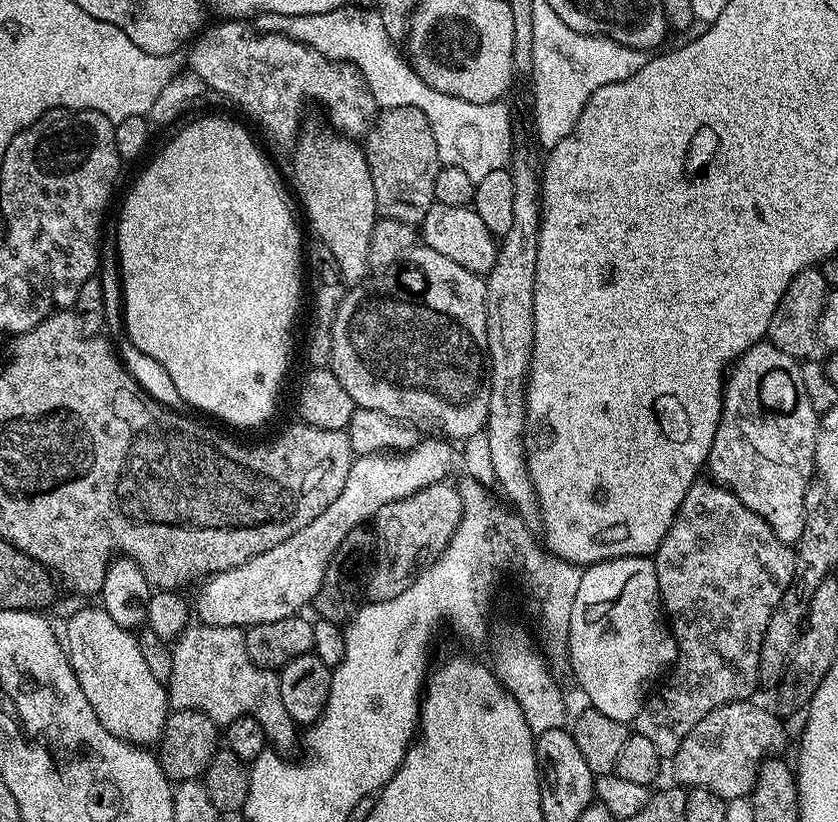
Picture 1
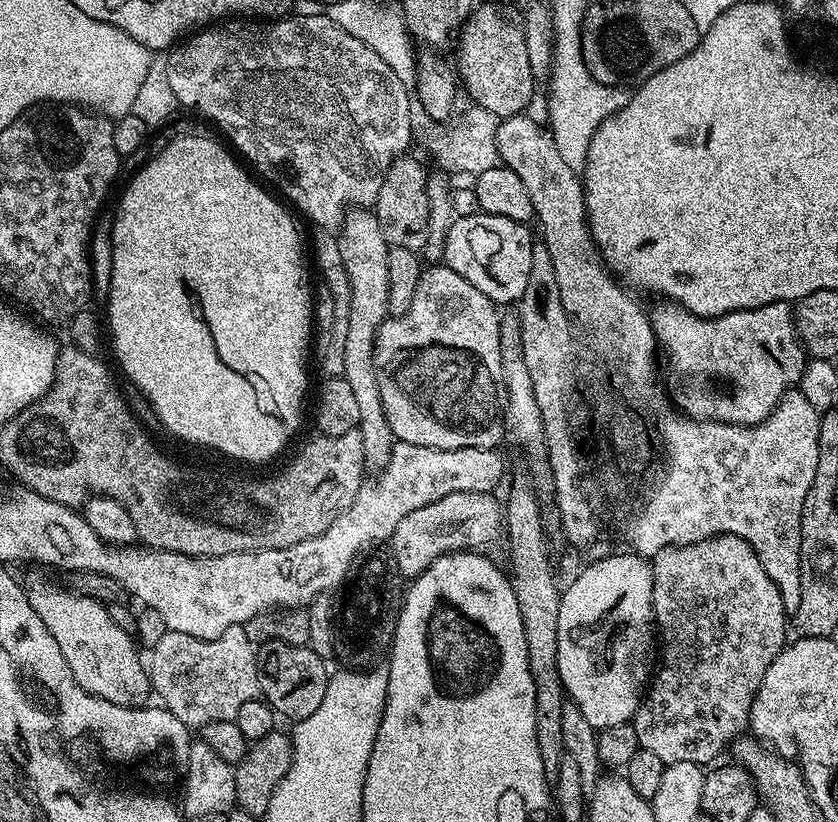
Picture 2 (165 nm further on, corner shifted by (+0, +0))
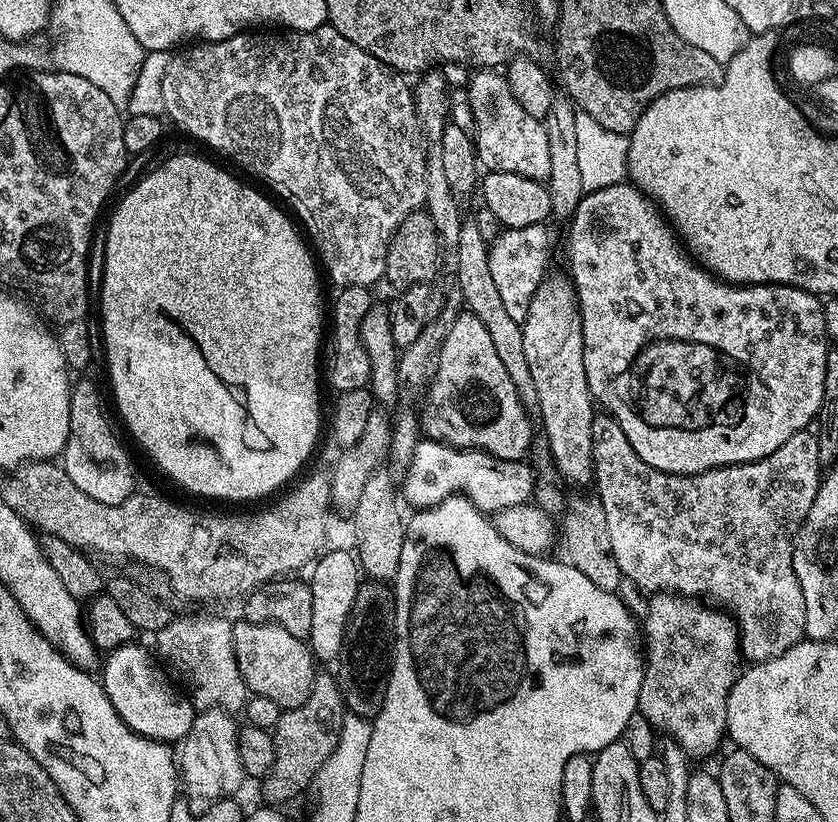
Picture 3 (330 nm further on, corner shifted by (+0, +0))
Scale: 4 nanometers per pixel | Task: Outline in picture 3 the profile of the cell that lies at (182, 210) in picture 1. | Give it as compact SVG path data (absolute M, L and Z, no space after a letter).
M172 156L162 161L153 172L146 173L117 202L108 220L108 237L104 240L104 277L100 280L100 320L104 323L104 352L108 355L112 396L125 426L144 447L145 454L174 483L181 484L196 496L209 496L212 500L260 500L271 492L279 493L279 488L307 462L320 436L322 380L318 375L318 357L322 352L320 327L326 324L325 313L324 316L320 313L321 273L313 249L306 243L301 229L281 208L275 208L258 189L243 184L238 177L211 164L204 156Z

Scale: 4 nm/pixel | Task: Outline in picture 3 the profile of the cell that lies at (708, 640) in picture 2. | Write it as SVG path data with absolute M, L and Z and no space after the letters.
M658 592L651 597L648 613L642 616L642 644L646 649L646 663L642 690L638 694L638 710L657 733L668 735L690 758L708 756L726 740L728 723L726 706L730 690L742 671L740 634L735 620L716 606L709 606L696 598L677 596L674 592Z

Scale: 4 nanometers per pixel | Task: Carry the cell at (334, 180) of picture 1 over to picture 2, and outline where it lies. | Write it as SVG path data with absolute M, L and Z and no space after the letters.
M372 210L349 211L338 229L338 235L340 261L342 266L346 266L346 278L350 278L350 330L346 333L346 366L343 377L346 382L350 382L358 402L358 431L362 434L364 467L376 470L388 459L394 443L390 422L386 422L386 410L382 410L382 394L378 394L374 360L376 335L382 322L389 317L390 278L386 258L390 245L382 234L375 211Z

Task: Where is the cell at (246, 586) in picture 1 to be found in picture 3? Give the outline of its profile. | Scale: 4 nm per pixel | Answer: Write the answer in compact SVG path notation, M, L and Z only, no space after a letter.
M422 438L418 446L414 446L414 458L408 467L408 475L402 480L402 500L407 507L409 504L409 509L419 510L434 506L447 496L462 495L479 512L495 514L512 506L527 504L533 499L538 477L531 469L533 467L524 460L503 460L491 456L489 452L451 448L449 444Z

